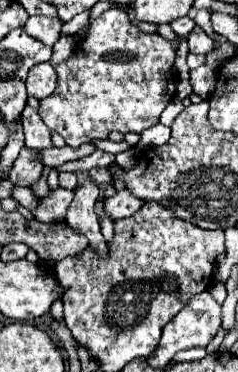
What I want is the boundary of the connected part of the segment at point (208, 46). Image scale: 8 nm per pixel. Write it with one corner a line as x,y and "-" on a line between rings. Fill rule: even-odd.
195,26
193,32
187,36
187,44
189,52
193,54
209,54
213,50
213,40
199,26

